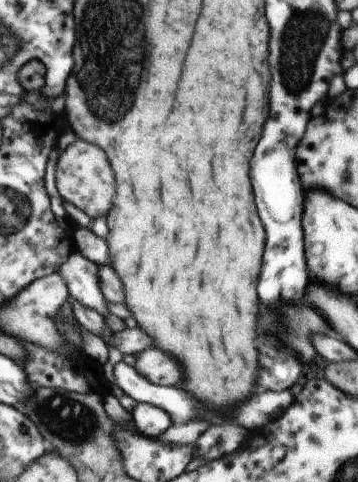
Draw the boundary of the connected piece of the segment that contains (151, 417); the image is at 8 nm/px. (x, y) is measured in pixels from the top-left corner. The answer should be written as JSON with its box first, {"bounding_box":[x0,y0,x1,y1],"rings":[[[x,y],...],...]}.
{"bounding_box":[131,402,173,438],"rings":[[[138,402],[135,409],[131,412],[131,421],[133,427],[142,436],[153,438],[163,435],[168,427],[173,424],[171,417],[168,417],[167,411],[163,411],[157,405],[151,405],[145,402]]]}

